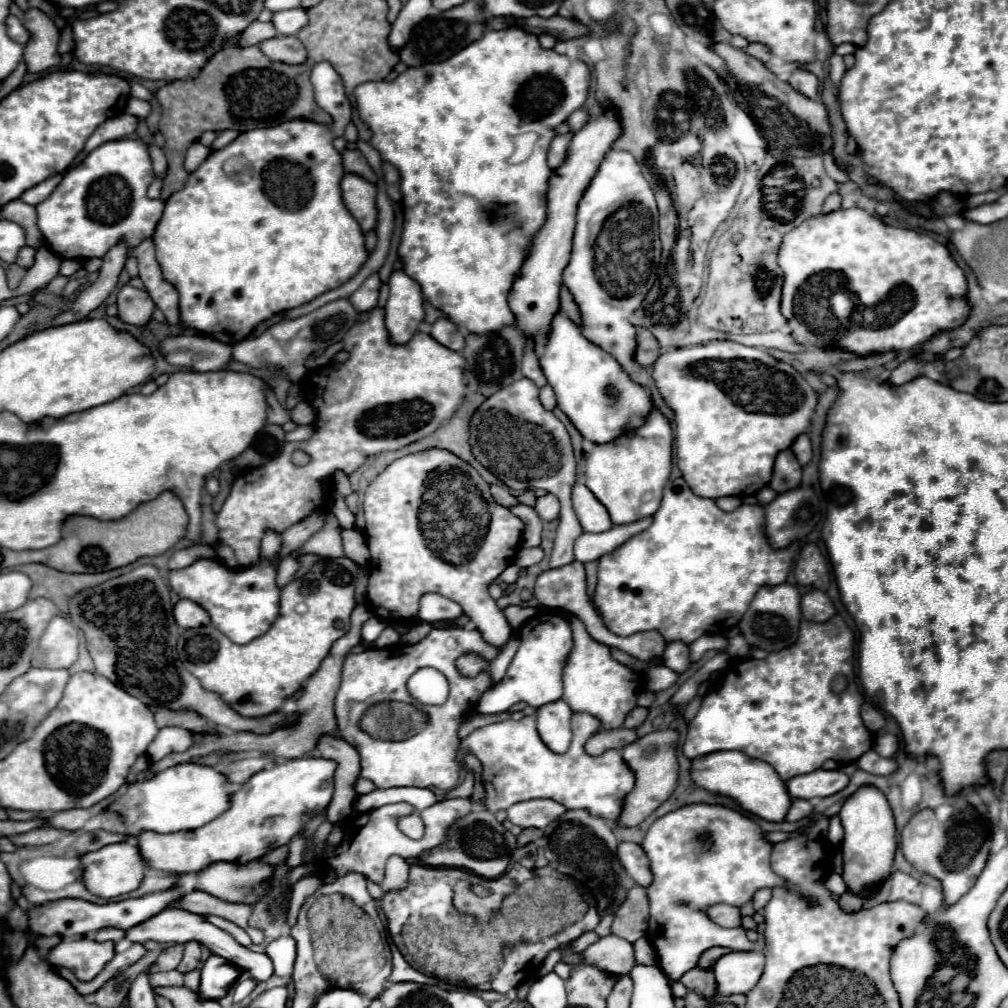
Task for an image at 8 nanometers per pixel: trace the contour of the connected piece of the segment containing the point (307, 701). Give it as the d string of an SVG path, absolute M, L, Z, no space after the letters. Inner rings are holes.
M357 604L353 614L351 614L351 630L349 634L345 634L343 638L339 638L329 656L321 662L319 670L305 682L305 688L303 688L303 694L299 698L299 722L291 728L279 728L271 734L251 734L251 732L239 732L239 734L223 734L223 736L193 736L195 738L195 744L181 752L181 754L169 754L165 756L163 760L159 762L151 762L151 770L153 772L161 772L169 766L175 766L175 764L181 764L181 762L189 762L193 758L203 758L203 756L209 756L213 752L217 754L231 754L231 752L255 752L255 754L273 754L273 756L283 756L283 758L297 758L297 756L305 756L309 754L315 744L317 744L317 738L321 734L331 734L331 730L335 730L335 714L331 714L331 702L335 698L335 690L339 688L339 680L341 680L341 666L343 666L343 658L351 652L351 648L355 644L359 644L361 640L361 626L365 620L369 620L373 614L371 610L365 606L365 604Z

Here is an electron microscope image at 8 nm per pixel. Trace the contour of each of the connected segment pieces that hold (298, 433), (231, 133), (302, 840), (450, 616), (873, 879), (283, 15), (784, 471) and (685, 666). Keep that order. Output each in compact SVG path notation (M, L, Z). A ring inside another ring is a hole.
M309 424L309 426L297 426L297 430L285 434L285 438L287 438L287 442L293 442L293 440L307 440L313 434L315 434L315 426Z
M223 130L223 132L217 134L217 138L215 138L215 142L213 142L211 148L213 148L213 150L221 150L221 148L225 148L227 144L231 144L237 136L239 136L237 130Z
M297 834L291 842L289 842L289 868L297 868L305 862L305 854L309 850L309 842L303 834Z
M423 594L419 600L419 620L429 624L453 622L463 614L461 606L441 594Z
M861 786L855 794L851 794L839 812L845 836L843 836L843 880L855 894L869 896L871 890L883 882L893 864L897 840L895 840L895 820L889 808L887 798L875 786Z
M303 8L275 12L271 22L273 22L273 26L277 28L277 32L279 32L279 34L293 36L293 34L297 34L297 32L307 24L307 12L305 12Z
M783 450L775 458L775 470L769 486L775 492L793 490L801 482L801 464L797 462L795 454L791 450Z
M683 642L668 644L662 658L663 663L667 667L675 670L675 672L679 672L679 674L683 674L685 670L689 670L689 668L693 666L693 664L689 662L689 646L683 644Z

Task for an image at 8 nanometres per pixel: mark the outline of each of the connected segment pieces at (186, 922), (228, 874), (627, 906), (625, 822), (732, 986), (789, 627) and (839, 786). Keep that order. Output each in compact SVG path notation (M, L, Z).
M165 908L165 910L161 910L159 914L147 918L145 922L129 928L129 930L125 932L125 938L131 940L131 942L155 940L155 942L161 942L161 944L169 944L169 942L179 942L179 944L183 944L183 942L195 940L195 942L207 946L215 956L221 956L221 958L225 958L229 964L237 966L239 970L247 970L257 982L259 982L259 980L267 980L267 978L273 974L273 964L271 964L271 960L267 958L267 954L255 954L255 952L247 950L247 948L241 946L229 932L215 928L213 924L205 922L201 916L191 914L191 912L187 912L187 910Z
M263 860L247 862L243 866L215 862L197 874L197 890L205 890L225 902L253 904L267 892L271 876L273 866Z
M633 886L627 894L627 900L615 914L611 934L627 942L635 942L647 934L647 922L649 922L647 890L643 886Z
M657 730L621 750L625 764L631 768L631 772L635 776L635 788L623 798L623 808L617 818L619 826L623 826L623 828L639 826L675 790L675 786L677 786L677 756L675 756L677 738L679 736L673 730Z
M729 952L723 954L713 966L717 996L747 994L763 974L765 958L759 952Z
M787 582L785 584L777 584L777 586L759 588L759 592L755 594L747 614L739 622L741 634L745 636L745 640L751 646L763 648L767 652L775 652L775 650L791 646L791 642L795 642L795 638L797 638L799 622L801 622L799 600L801 600L799 590L795 586L791 586L791 584L787 584Z
M815 770L811 774L801 774L787 780L787 792L791 798L823 798L843 790L849 782L849 776L841 770Z

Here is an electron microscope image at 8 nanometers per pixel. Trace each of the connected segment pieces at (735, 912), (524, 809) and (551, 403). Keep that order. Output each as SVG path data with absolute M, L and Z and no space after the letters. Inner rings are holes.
M715 904L715 906L709 906L705 910L705 914L719 926L725 926L725 928L735 928L735 926L741 926L741 914L739 914L739 908L737 906L731 906L731 904Z
M527 800L507 808L507 820L521 828L545 828L563 812L565 808L555 800Z
M549 384L539 390L539 400L541 400L543 408L547 408L547 410L555 408L555 392L553 392L553 388Z

